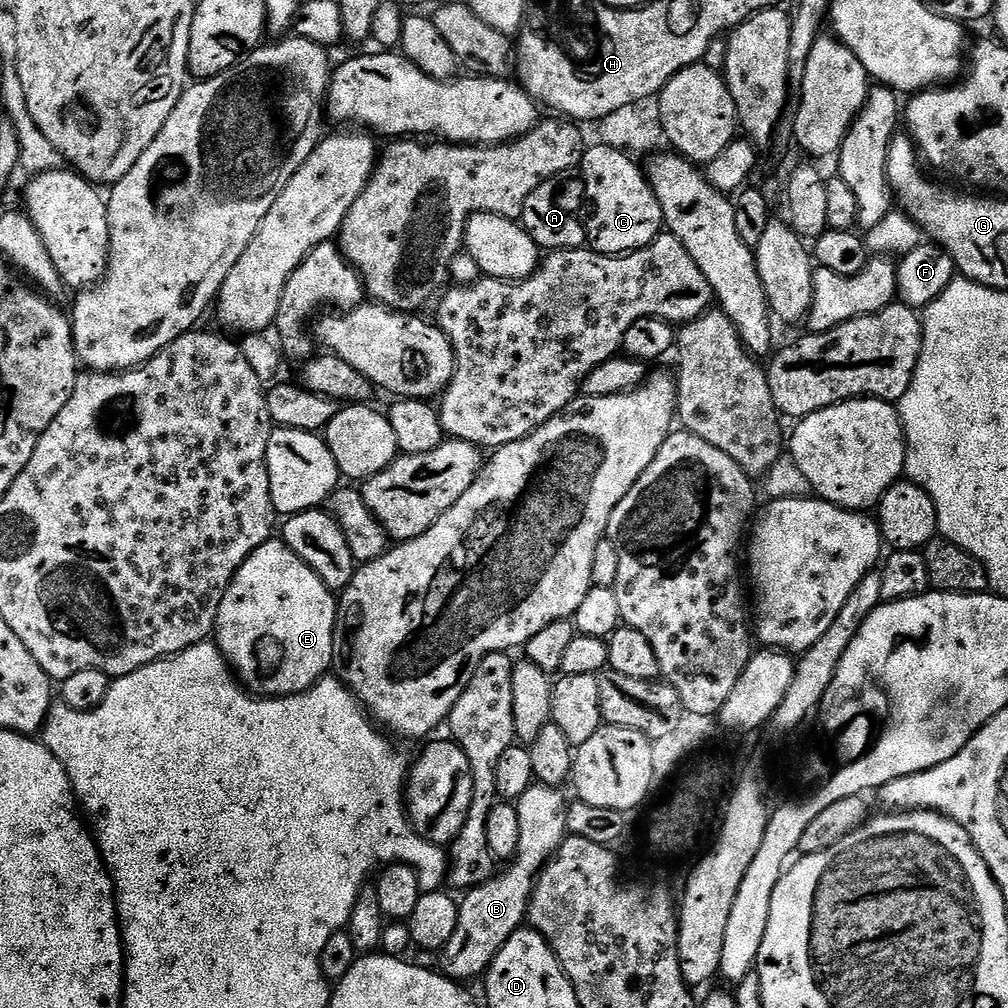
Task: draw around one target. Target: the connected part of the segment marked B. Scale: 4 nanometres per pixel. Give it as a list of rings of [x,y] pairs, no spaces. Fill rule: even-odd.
[[[533,783],[532,787],[515,801],[518,810],[518,850],[508,868],[480,884],[469,888],[459,901],[458,927],[450,942],[442,950],[444,956],[443,975],[457,981],[483,977],[494,962],[498,950],[506,946],[509,938],[525,923],[528,905],[532,902],[532,890],[544,864],[560,849],[560,843],[568,835],[566,814],[568,804],[559,787]]]

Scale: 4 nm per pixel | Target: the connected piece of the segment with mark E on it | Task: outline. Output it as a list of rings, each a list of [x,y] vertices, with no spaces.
[[[283,539],[267,540],[234,574],[222,606],[218,606],[214,643],[221,654],[228,660],[237,680],[249,692],[260,698],[274,696],[293,696],[299,692],[308,692],[320,679],[329,675],[334,664],[332,647],[336,633],[337,597],[333,589],[327,588],[306,566],[284,545]]]

